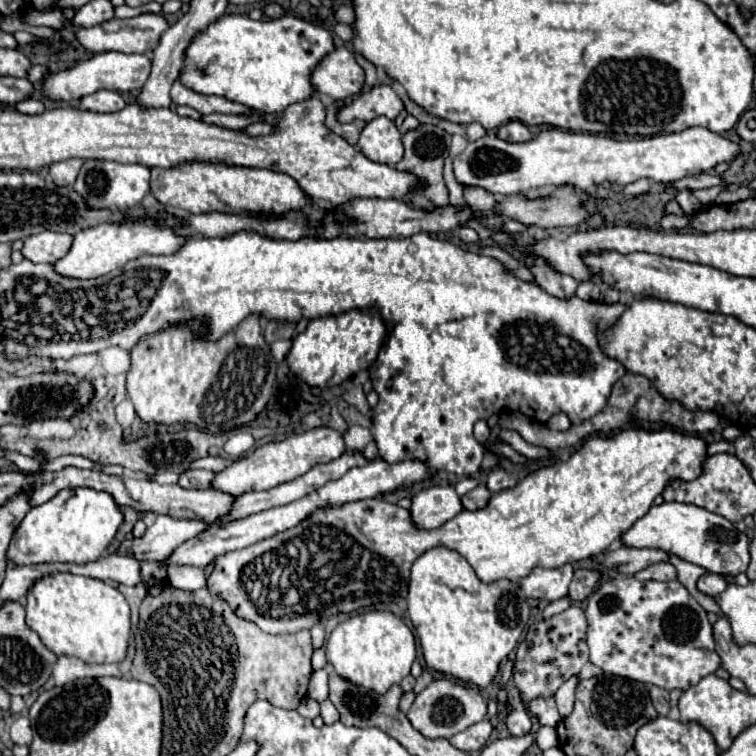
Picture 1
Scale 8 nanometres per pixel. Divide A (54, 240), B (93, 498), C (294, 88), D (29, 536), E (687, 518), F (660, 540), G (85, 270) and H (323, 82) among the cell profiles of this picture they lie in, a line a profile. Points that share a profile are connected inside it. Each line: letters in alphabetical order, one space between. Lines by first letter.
A
B D
C
E F
G
H

